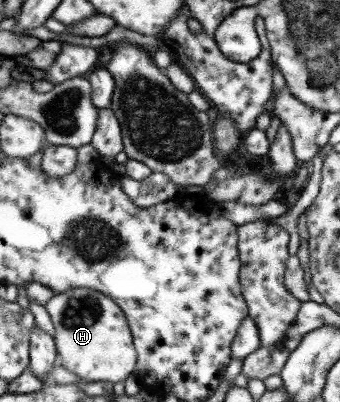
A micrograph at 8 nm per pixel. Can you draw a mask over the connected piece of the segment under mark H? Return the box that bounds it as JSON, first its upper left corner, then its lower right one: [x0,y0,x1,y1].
[45,288,137,382]

